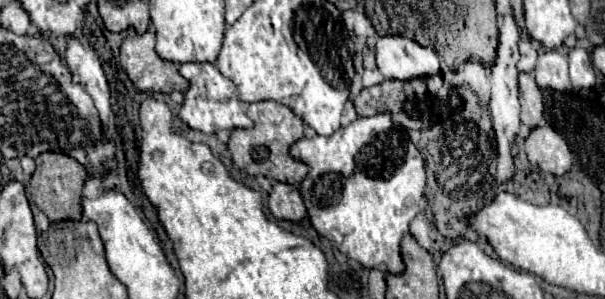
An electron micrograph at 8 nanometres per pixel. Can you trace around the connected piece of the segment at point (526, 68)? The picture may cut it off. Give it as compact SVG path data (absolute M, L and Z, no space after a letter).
M521 40L519 50L521 50L521 60L519 60L517 68L521 72L531 72L535 68L535 62L537 62L537 56L539 56L537 46L531 40Z

